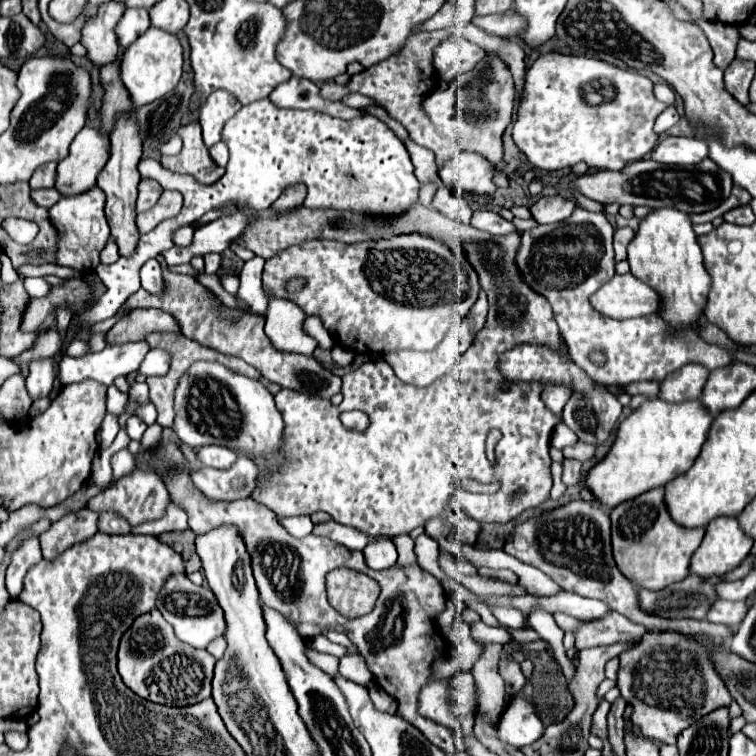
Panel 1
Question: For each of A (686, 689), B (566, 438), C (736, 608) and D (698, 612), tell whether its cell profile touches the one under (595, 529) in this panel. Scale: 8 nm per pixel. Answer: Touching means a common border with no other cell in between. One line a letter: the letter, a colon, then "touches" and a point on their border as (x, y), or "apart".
A: touches (682, 632)
B: apart
C: touches (721, 623)
D: touches (662, 616)

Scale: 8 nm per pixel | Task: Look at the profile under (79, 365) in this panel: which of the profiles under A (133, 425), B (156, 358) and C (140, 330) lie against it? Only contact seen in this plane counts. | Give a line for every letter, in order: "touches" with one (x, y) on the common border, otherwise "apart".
A: apart
B: touches (143, 359)
C: touches (126, 342)

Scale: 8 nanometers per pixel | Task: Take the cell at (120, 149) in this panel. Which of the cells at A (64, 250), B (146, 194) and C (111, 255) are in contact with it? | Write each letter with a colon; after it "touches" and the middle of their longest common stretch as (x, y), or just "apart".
A: touches (103, 208)
B: touches (137, 196)
C: touches (116, 245)

